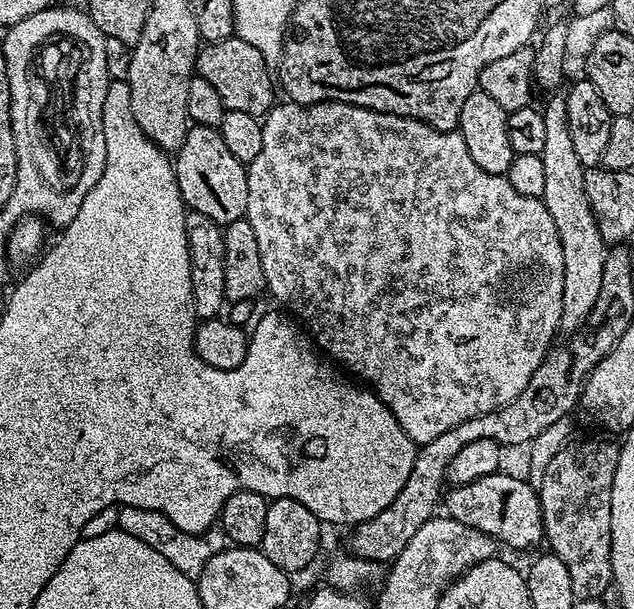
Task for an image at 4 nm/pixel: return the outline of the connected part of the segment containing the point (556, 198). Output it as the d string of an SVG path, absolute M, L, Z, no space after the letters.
M556 93L542 110L546 117L546 142L542 148L542 173L546 182L542 184L542 198L550 217L554 217L554 229L558 229L558 241L562 241L562 265L564 285L562 287L563 330L571 333L581 327L598 301L598 289L602 289L602 269L608 251L602 233L598 233L596 218L586 197L584 172L586 168L578 161L578 149L574 149L574 137L570 137L568 110L565 96Z

